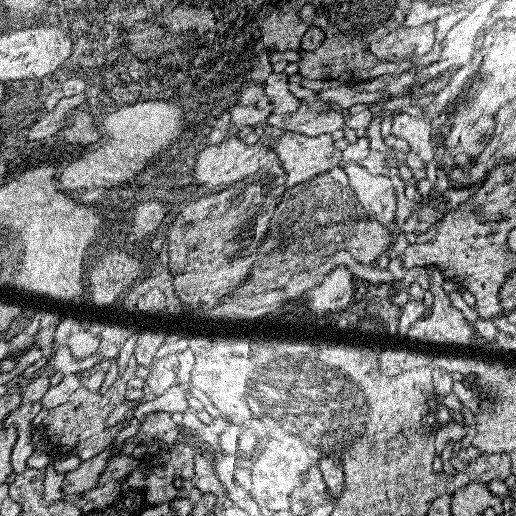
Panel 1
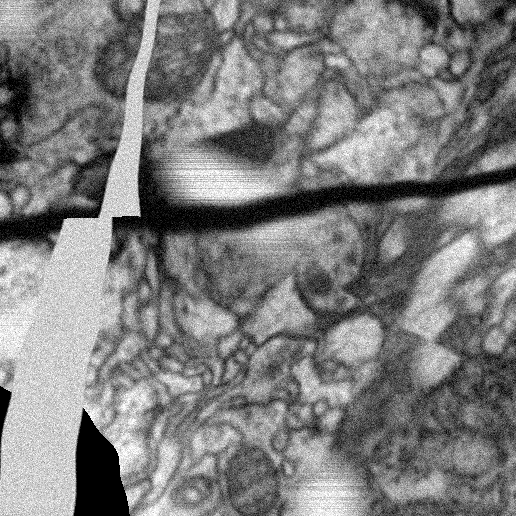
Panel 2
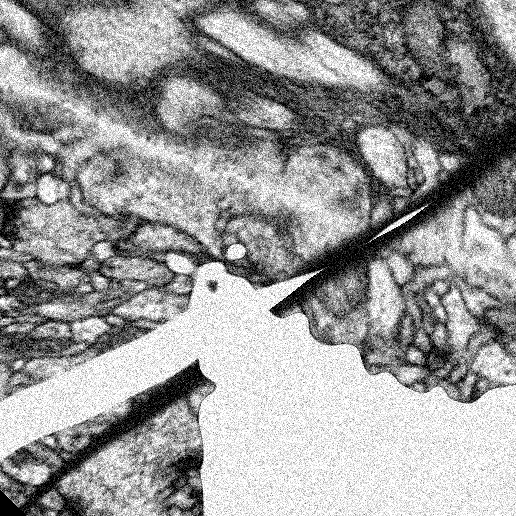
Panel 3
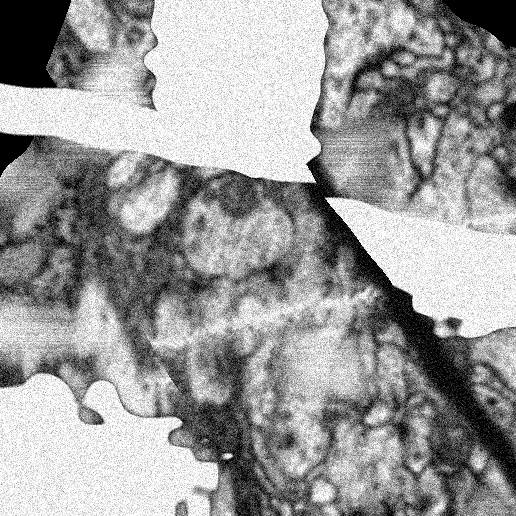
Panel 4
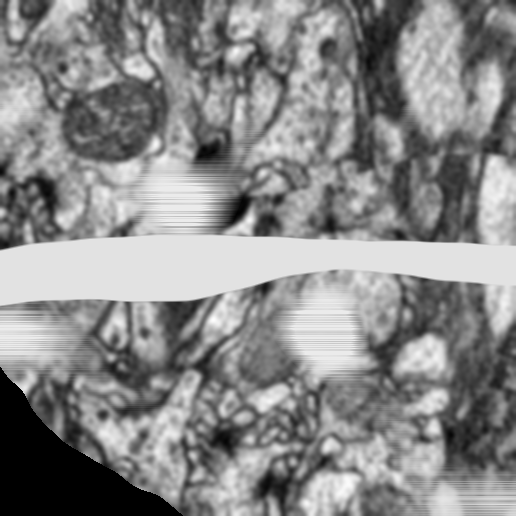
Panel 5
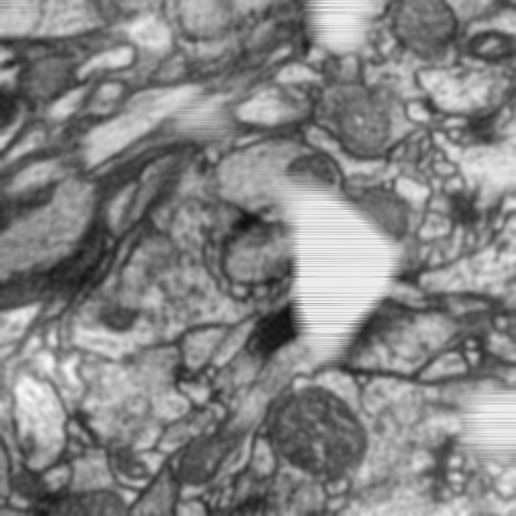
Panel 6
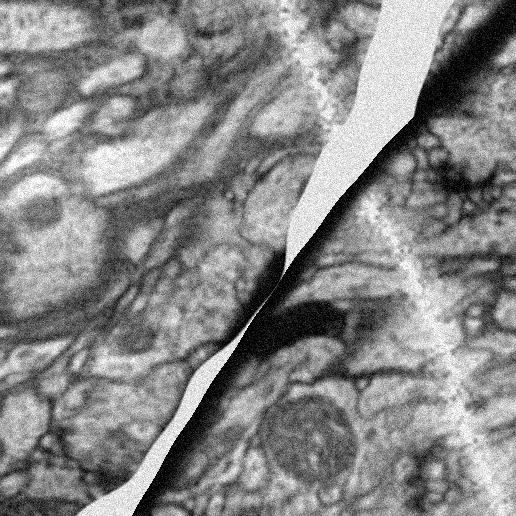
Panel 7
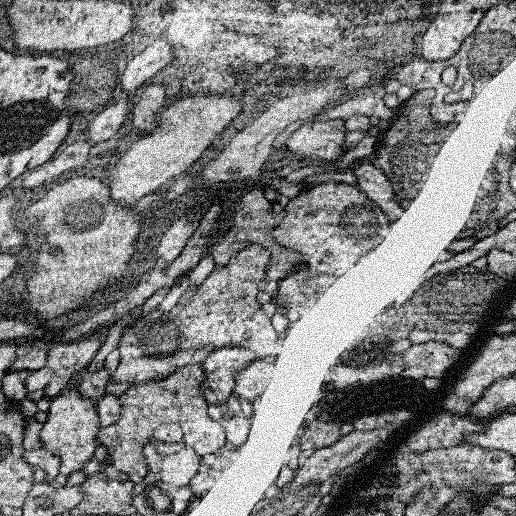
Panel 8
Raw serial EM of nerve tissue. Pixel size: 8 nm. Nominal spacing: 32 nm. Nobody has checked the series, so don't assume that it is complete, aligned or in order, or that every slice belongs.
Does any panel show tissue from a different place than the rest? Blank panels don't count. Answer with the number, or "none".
none

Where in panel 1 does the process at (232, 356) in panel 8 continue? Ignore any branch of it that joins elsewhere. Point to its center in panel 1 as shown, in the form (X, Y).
(148, 342)

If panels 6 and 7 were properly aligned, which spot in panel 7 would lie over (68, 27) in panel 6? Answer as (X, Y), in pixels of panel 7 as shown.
(71, 39)

